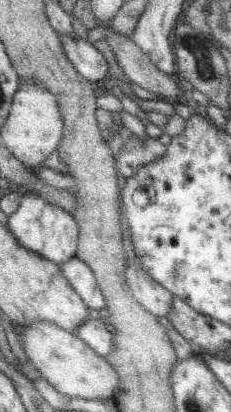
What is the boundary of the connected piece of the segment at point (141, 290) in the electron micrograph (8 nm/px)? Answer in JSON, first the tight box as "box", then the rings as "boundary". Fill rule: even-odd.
{"box":[126,254,174,317],"boundary":[[[136,254],[131,264],[127,258],[126,265],[127,281],[130,283],[131,290],[134,291],[135,299],[138,299],[138,302],[142,303],[153,315],[159,317],[169,315],[174,302],[173,293],[145,271],[143,263]]]}

